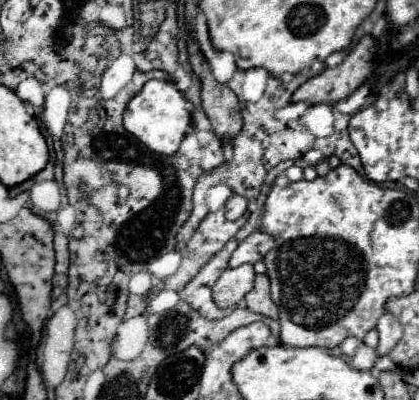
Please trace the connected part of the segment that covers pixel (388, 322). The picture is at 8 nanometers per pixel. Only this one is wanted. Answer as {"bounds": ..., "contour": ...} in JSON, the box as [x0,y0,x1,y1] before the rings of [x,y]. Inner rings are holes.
{"bounds":[376,312,402,356],"contour":[[[386,312],[380,322],[378,322],[378,334],[380,334],[380,342],[378,342],[378,348],[376,348],[376,354],[378,356],[384,356],[384,354],[390,354],[390,350],[398,344],[398,340],[402,338],[402,326],[400,322],[390,314]]]}

